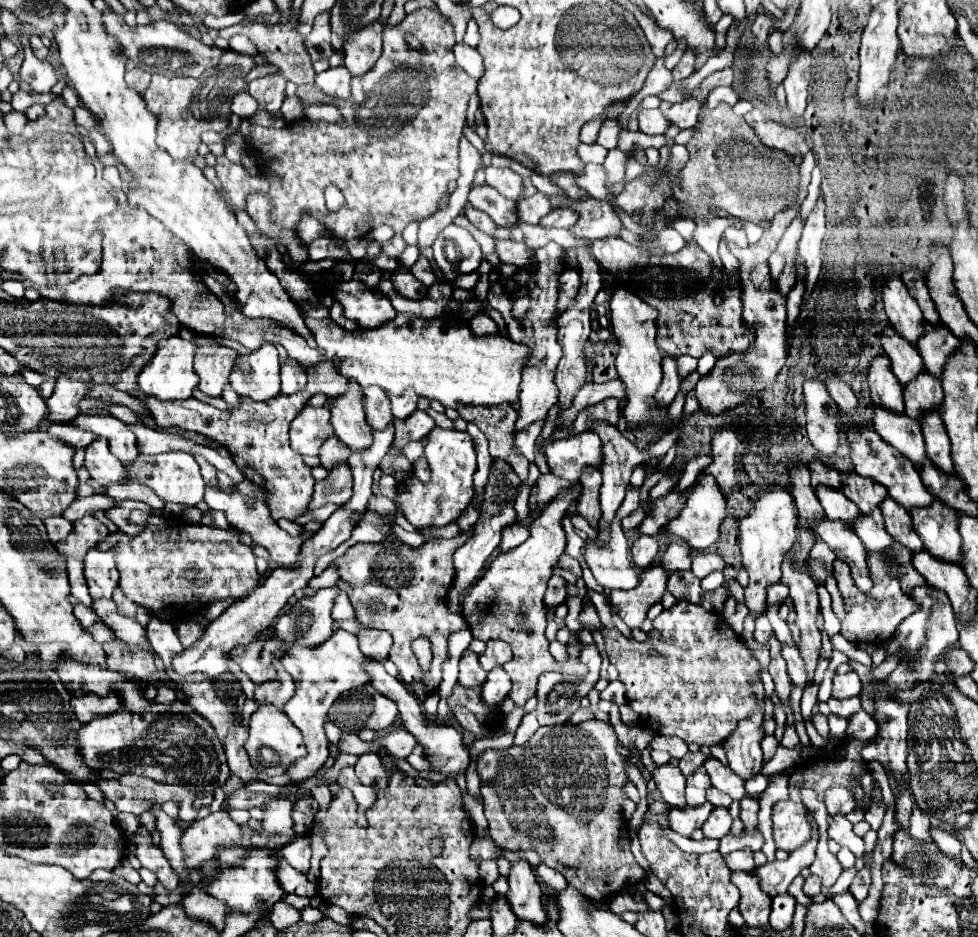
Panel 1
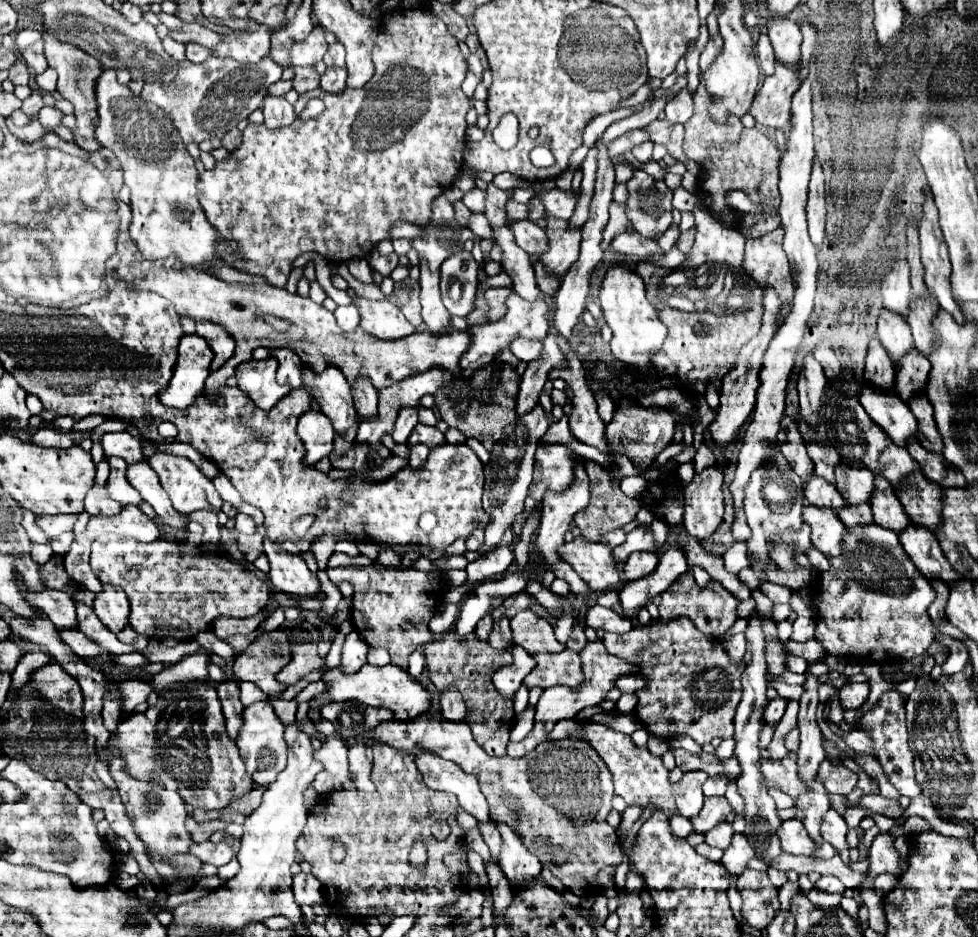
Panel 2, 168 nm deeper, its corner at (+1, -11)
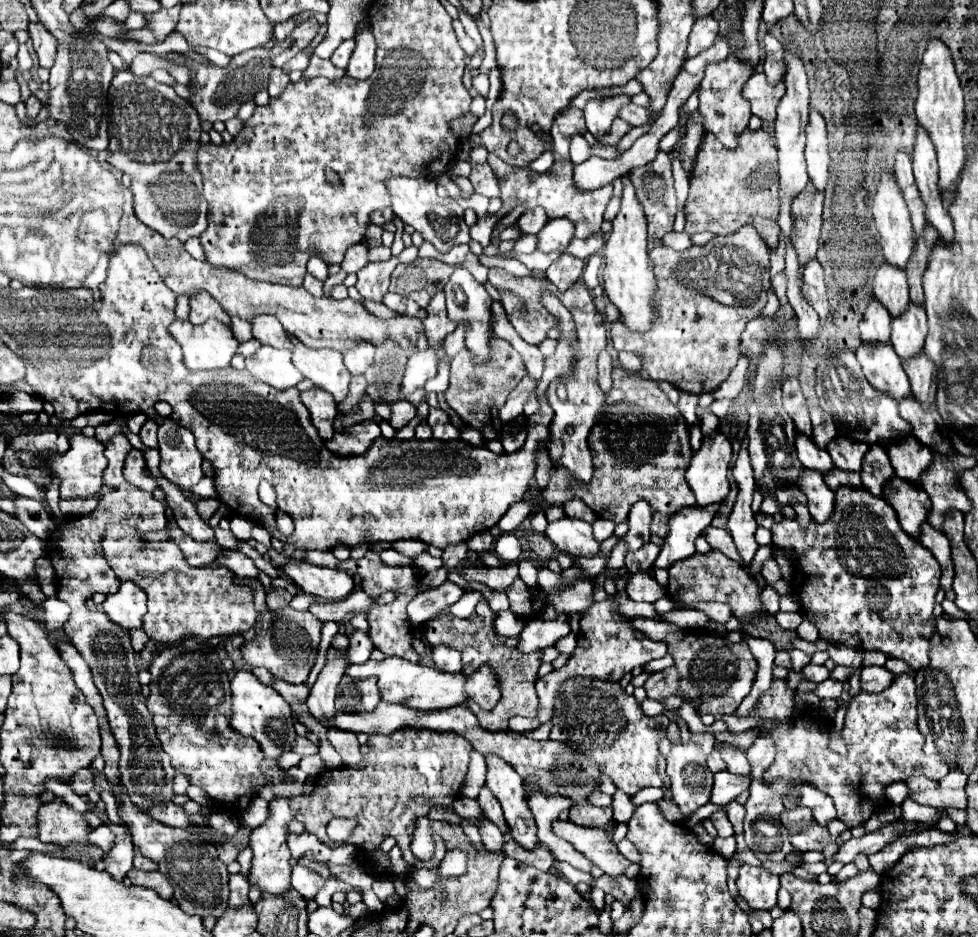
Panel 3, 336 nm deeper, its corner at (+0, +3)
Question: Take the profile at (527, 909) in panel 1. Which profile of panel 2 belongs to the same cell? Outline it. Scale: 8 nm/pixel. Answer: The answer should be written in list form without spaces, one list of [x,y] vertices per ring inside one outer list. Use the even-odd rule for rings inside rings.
[[[497,824],[499,834],[503,838],[501,854],[499,854],[499,866],[507,874],[511,882],[525,880],[525,878],[535,878],[541,874],[541,862],[537,856],[533,856],[521,842],[519,834],[511,830],[507,824]]]

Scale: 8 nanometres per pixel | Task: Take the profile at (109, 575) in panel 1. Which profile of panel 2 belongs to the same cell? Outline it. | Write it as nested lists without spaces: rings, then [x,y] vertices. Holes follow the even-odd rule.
[[[103,584],[103,590],[97,594],[93,610],[97,618],[111,630],[111,632],[121,632],[129,624],[129,602],[127,594],[123,594],[123,588]]]

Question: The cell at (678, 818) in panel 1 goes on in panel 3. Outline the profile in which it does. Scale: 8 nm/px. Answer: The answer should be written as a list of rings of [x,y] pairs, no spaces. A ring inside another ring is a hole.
[[[716,772],[710,802],[724,806],[748,790],[748,776],[736,776],[730,772]]]

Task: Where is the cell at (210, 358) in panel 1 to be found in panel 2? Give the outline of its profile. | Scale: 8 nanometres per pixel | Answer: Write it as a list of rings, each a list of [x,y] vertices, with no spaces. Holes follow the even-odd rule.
[[[197,322],[195,324],[195,332],[199,336],[205,336],[211,350],[215,352],[215,360],[211,364],[211,370],[217,370],[221,368],[231,356],[233,356],[233,350],[235,350],[235,340],[231,338],[231,334],[227,334],[227,330],[223,330],[223,326],[219,326],[217,322]]]

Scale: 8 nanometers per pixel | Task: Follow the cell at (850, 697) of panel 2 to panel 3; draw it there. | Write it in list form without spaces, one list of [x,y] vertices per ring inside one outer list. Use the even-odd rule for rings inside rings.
[[[882,666],[862,668],[862,672],[860,672],[860,688],[862,688],[862,692],[880,692],[880,690],[888,688],[888,684],[892,682],[892,676],[894,674],[890,674]]]

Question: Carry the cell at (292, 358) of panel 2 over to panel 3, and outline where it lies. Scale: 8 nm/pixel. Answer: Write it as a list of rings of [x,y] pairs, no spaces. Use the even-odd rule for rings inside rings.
[[[258,316],[252,322],[252,332],[254,332],[254,338],[260,340],[262,344],[286,344],[286,348],[290,350],[294,348],[282,324],[272,316]]]

